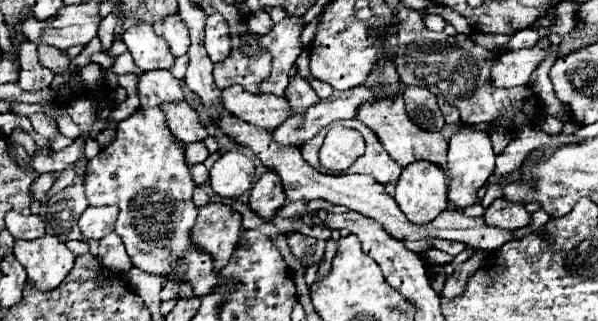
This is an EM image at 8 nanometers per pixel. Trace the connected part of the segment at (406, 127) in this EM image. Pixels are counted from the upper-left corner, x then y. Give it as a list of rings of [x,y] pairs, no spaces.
[[[401,97],[397,101],[377,99],[377,101],[371,101],[371,103],[365,103],[365,105],[361,105],[361,109],[357,109],[357,119],[363,121],[369,129],[373,129],[373,133],[379,137],[379,141],[385,147],[385,151],[389,153],[389,157],[393,161],[397,161],[401,167],[405,167],[413,161],[419,161],[419,159],[427,159],[427,161],[433,161],[437,165],[447,163],[447,141],[443,139],[443,135],[419,129],[407,117]]]

